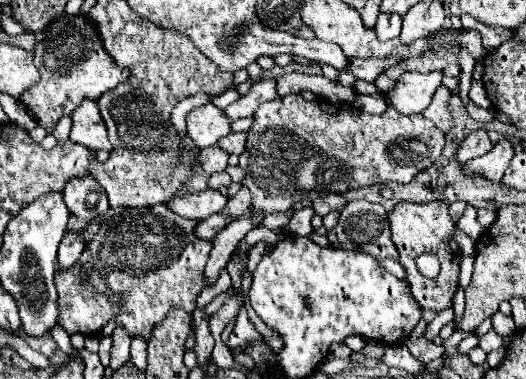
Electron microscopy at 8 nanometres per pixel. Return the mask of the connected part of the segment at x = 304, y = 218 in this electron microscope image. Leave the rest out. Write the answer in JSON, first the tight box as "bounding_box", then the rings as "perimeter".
{"bounding_box":[290,208,314,236],"perimeter":[[[302,208],[302,210],[294,212],[294,216],[290,218],[290,232],[310,236],[312,234],[312,224],[310,224],[312,216],[314,216],[312,208]]]}

